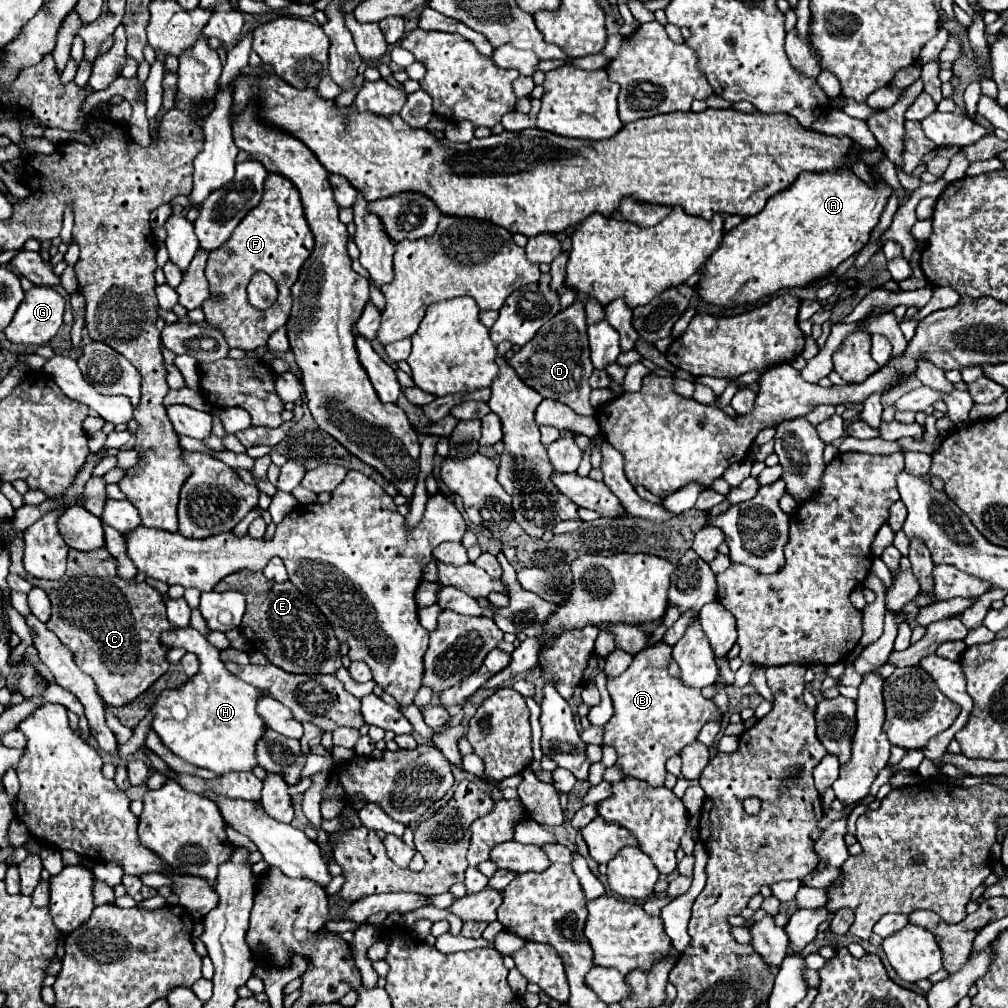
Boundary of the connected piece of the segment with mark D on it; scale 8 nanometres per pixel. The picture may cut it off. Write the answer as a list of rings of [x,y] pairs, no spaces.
[[[575,302],[567,310],[559,312],[555,318],[545,322],[545,326],[535,334],[535,338],[521,348],[521,352],[509,358],[509,366],[521,376],[521,380],[537,390],[543,398],[559,400],[575,414],[591,416],[595,414],[593,406],[589,404],[589,376],[593,372],[593,364],[589,360],[589,342],[587,342],[587,324],[585,324],[585,310],[581,302]]]

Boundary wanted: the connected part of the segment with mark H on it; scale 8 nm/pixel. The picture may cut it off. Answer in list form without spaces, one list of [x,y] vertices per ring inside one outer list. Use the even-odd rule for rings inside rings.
[[[179,628],[179,632],[161,635],[161,642],[169,648],[187,648],[199,659],[199,672],[179,690],[163,690],[155,704],[153,730],[159,734],[163,744],[187,760],[193,766],[213,770],[217,774],[227,772],[251,772],[257,764],[255,748],[265,736],[267,726],[257,714],[257,702],[269,696],[267,690],[245,684],[235,678],[219,658],[219,650],[207,642],[195,628]]]

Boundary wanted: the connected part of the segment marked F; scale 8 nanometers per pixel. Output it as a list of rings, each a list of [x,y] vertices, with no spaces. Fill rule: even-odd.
[[[267,174],[261,202],[241,220],[231,238],[207,258],[205,276],[209,280],[211,296],[201,306],[207,324],[223,330],[231,348],[241,348],[249,354],[259,346],[265,346],[269,336],[289,318],[293,302],[291,286],[297,282],[299,268],[309,258],[313,244],[315,240],[305,220],[297,188],[281,174]],[[255,272],[267,272],[279,290],[277,300],[267,310],[257,310],[247,300],[247,284]],[[219,296],[223,300],[217,300]]]

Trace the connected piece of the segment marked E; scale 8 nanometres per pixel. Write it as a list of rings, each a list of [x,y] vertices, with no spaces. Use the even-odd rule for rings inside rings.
[[[239,570],[225,576],[215,586],[215,590],[239,590],[245,594],[247,610],[241,622],[241,630],[253,650],[263,652],[271,664],[291,674],[335,674],[343,666],[339,652],[341,642],[333,634],[327,618],[291,582],[277,584],[273,580],[267,580],[261,572]]]

